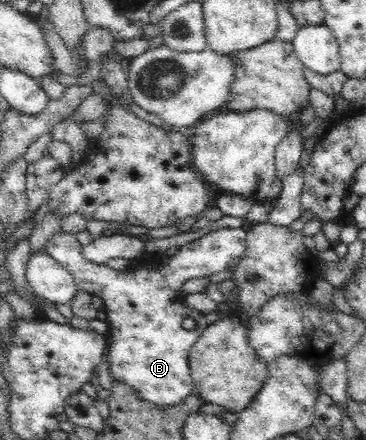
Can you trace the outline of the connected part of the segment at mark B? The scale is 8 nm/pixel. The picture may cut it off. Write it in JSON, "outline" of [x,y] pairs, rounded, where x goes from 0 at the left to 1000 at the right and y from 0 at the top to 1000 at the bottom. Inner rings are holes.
{"outline":[[[661,516],[577,520],[555,541],[489,559],[462,607],[440,607],[418,584],[418,593],[402,593],[385,607],[358,607],[358,616],[336,620],[284,602],[249,600],[232,586],[230,561],[208,532],[175,523],[128,543],[123,570],[189,616],[213,659],[281,682],[279,718],[303,739],[303,861],[358,880],[393,914],[456,927],[497,916],[527,895],[514,798],[568,743],[560,720],[503,695],[508,668],[495,661],[495,650],[516,634],[577,632],[598,616],[642,611],[669,570],[669,550],[672,525]],[[505,725],[525,725],[533,743],[503,748]]]}

